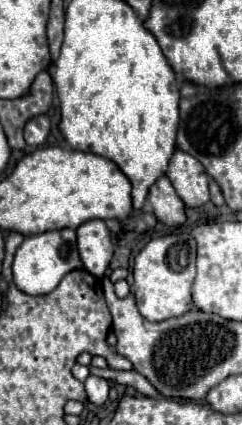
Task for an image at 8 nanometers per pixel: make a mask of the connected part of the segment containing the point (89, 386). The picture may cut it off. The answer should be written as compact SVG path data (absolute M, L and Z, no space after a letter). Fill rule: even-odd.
M89 375L85 381L85 391L87 391L87 399L93 405L103 405L109 399L109 381Z

